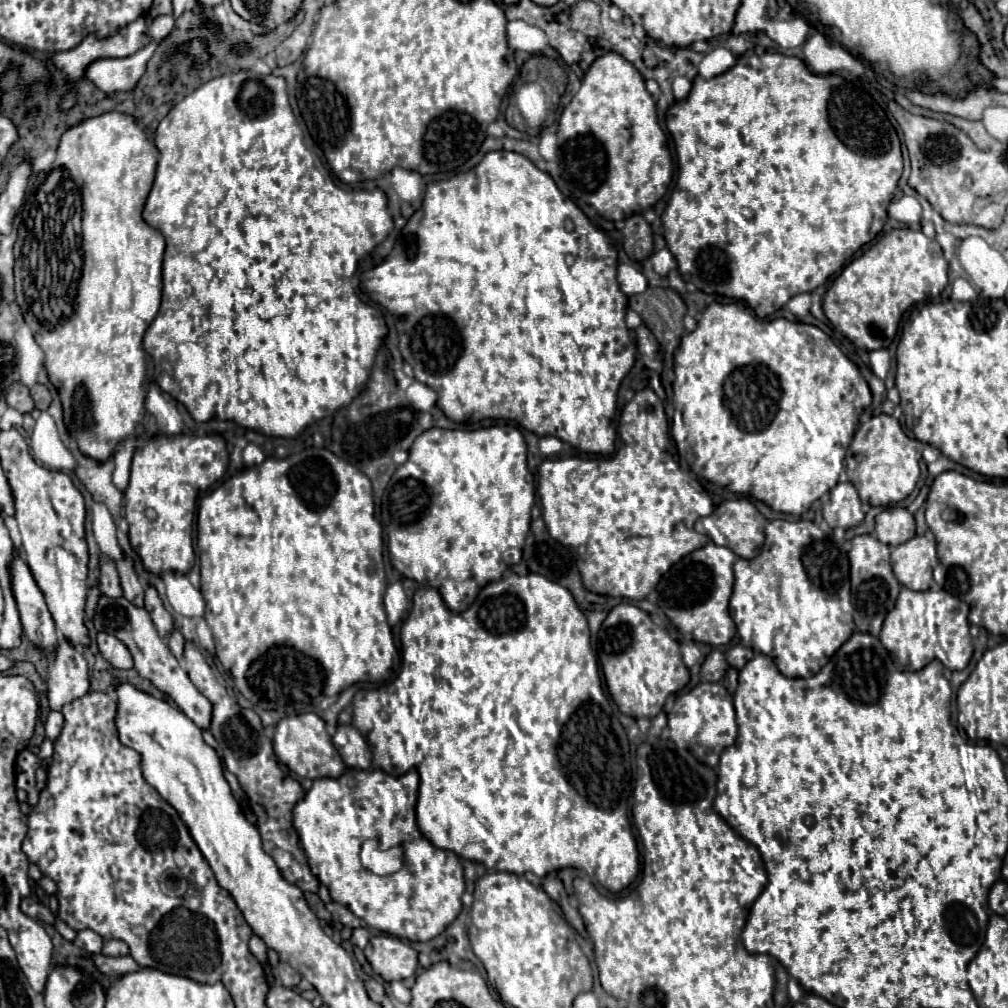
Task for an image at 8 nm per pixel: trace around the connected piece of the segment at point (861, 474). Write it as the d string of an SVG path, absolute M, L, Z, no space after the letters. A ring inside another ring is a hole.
M877 414L867 424L859 426L853 442L847 448L845 470L849 482L857 488L861 502L871 506L889 506L905 500L919 480L919 460L923 444L909 438L897 418L889 414Z

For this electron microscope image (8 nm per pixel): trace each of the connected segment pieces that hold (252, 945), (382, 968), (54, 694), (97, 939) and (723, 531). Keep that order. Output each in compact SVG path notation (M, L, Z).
M251 936L251 940L249 940L249 950L257 956L257 960L267 960L267 946L265 946L265 942L259 938L259 936Z
M373 936L365 948L371 968L387 982L405 980L417 970L417 952L395 936Z
M59 638L53 648L51 668L47 678L47 698L51 710L61 710L63 704L81 698L89 690L89 668L79 652L69 640Z
M79 930L73 944L91 952L91 954L99 954L101 946L103 946L103 938L99 934L95 934L93 930Z
M734 498L726 500L715 508L713 514L697 520L697 530L707 534L715 544L729 546L733 552L737 552L739 558L753 558L761 552L763 540L765 540L765 518L755 508L755 504L747 498Z

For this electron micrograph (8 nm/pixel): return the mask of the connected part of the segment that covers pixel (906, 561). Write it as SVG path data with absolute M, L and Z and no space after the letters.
M913 536L891 550L893 572L909 590L927 590L933 584L933 568L937 564L936 544L925 536Z

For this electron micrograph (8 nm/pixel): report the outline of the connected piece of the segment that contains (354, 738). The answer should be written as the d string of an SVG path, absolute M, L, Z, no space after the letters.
M339 724L333 744L349 768L371 768L371 750L355 726Z

